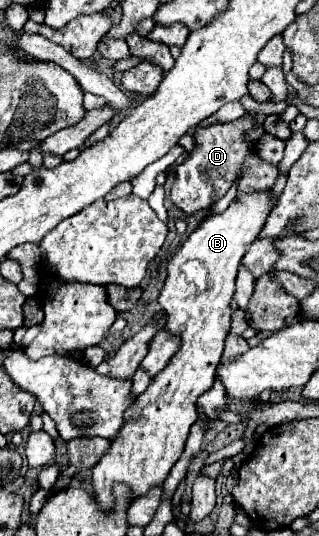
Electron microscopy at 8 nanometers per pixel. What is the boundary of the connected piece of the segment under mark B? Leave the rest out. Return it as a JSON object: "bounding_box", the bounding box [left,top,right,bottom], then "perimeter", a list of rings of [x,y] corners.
{"bounding_box":[92,190,272,508],"perimeter":[[[270,190],[244,194],[242,200],[232,202],[226,212],[208,216],[168,262],[168,276],[158,302],[166,314],[164,330],[180,338],[180,348],[166,368],[150,382],[146,392],[136,398],[136,404],[128,408],[120,436],[110,440],[108,452],[92,470],[96,502],[102,508],[114,506],[112,484],[128,484],[134,498],[142,496],[152,486],[162,484],[180,458],[188,430],[198,420],[196,400],[212,388],[216,380],[216,366],[220,364],[224,340],[230,332],[230,302],[234,296],[236,272],[240,260],[272,212],[270,196]]]}

